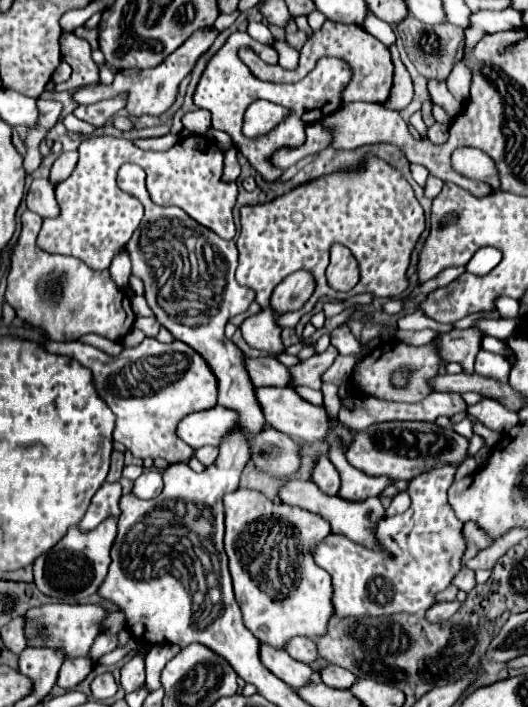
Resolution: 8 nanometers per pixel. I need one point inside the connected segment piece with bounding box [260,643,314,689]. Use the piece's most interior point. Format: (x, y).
(293, 672)

